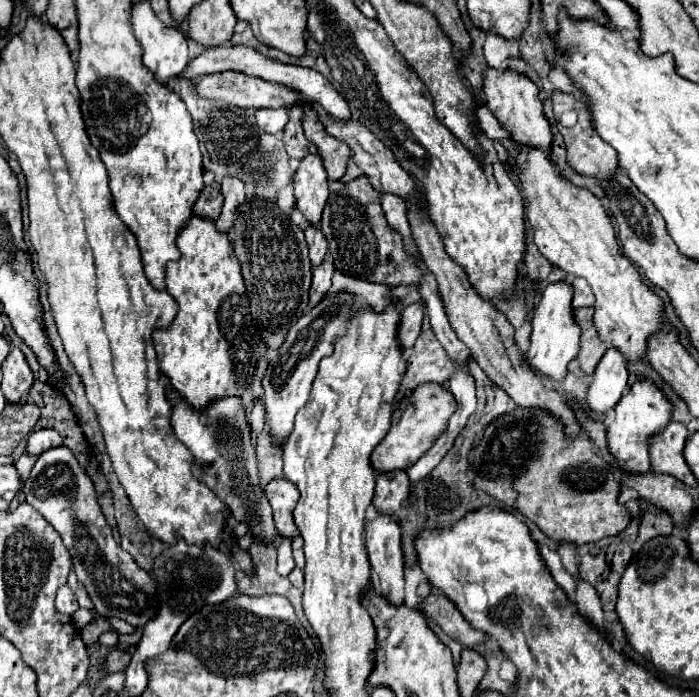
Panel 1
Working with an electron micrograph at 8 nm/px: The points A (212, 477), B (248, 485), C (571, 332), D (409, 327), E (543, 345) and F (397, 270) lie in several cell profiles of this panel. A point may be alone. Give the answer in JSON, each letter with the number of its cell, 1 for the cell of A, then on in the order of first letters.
{"A":1,"B":1,"C":2,"D":3,"E":2,"F":4}

